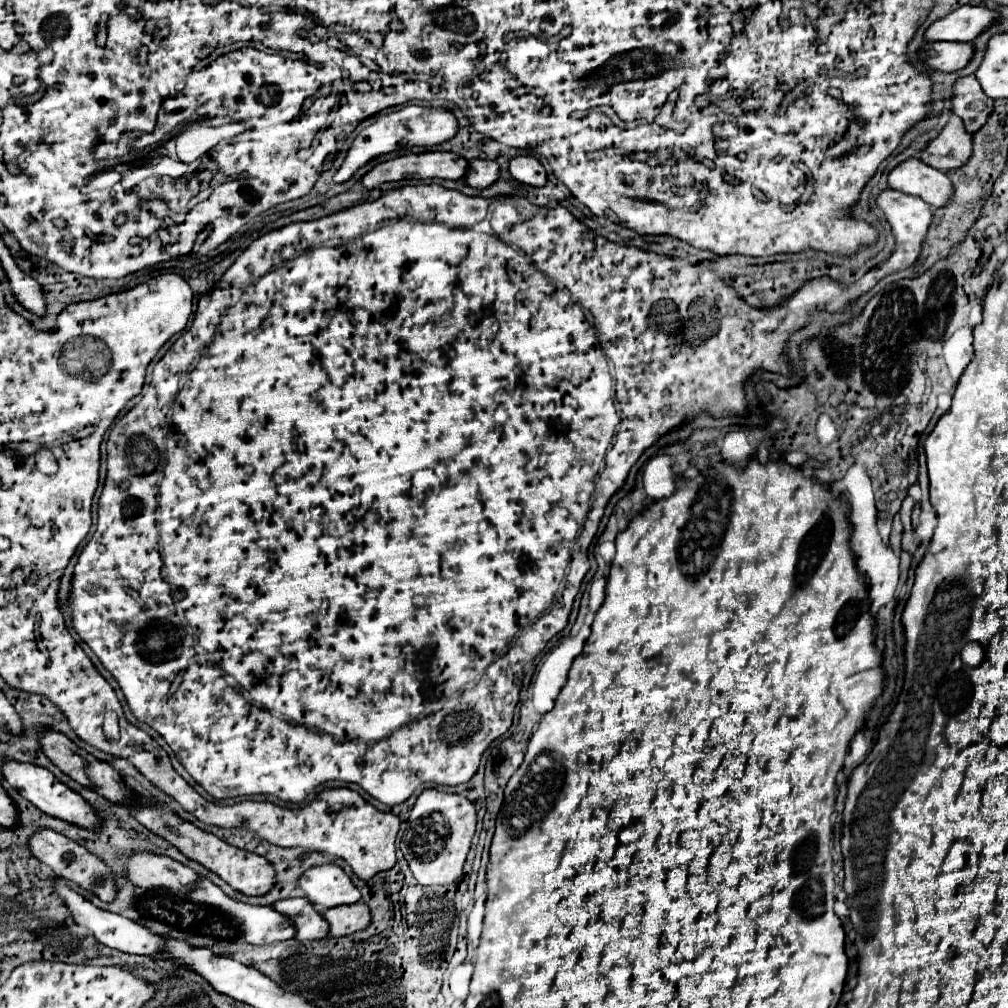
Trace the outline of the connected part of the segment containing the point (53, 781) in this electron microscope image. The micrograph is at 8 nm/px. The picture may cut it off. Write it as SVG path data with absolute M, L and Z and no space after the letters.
M3 760L3 766L1 766L1 772L3 772L3 778L25 798L29 800L31 804L35 804L41 812L49 814L49 816L55 816L55 818L61 818L61 820L67 820L67 822L75 822L79 826L91 826L95 828L95 822L99 822L95 818L95 812L87 806L87 802L83 802L79 798L79 794L75 794L71 788L63 786L47 768L41 768L41 766L35 766L35 764L25 764L25 762L17 762L17 760Z

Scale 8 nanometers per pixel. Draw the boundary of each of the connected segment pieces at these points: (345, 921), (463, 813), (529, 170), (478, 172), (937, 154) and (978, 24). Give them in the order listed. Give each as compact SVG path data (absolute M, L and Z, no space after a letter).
M363 902L329 908L323 912L323 918L329 922L329 936L347 936L363 930L371 922L369 908Z
M425 788L409 816L409 826L401 838L401 852L409 862L413 876L425 884L453 884L461 872L475 834L475 806L459 794Z
M515 156L509 160L509 174L521 182L521 184L529 184L529 186L543 186L547 182L547 174L545 168L541 166L541 162L537 158L531 156Z
M471 160L465 176L459 180L473 188L487 188L499 178L499 166L493 160Z
M951 114L943 130L923 150L921 160L937 170L959 168L971 156L971 136L965 132L959 116Z
M959 6L945 18L935 20L925 30L925 40L949 40L949 42L971 42L987 26L993 24L997 12L985 6Z

